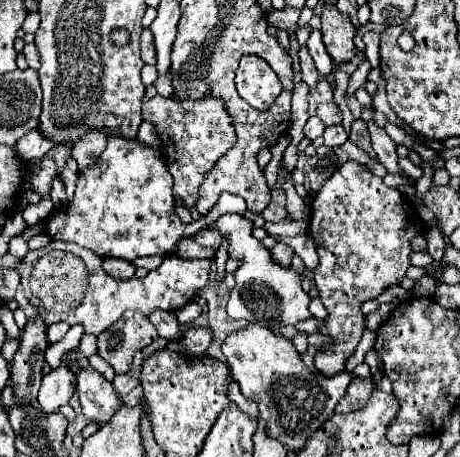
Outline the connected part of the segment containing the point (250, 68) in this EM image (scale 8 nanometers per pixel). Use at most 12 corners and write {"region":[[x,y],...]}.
{"region":[[241,57],[235,85],[241,99],[259,111],[281,93],[267,61]]}

